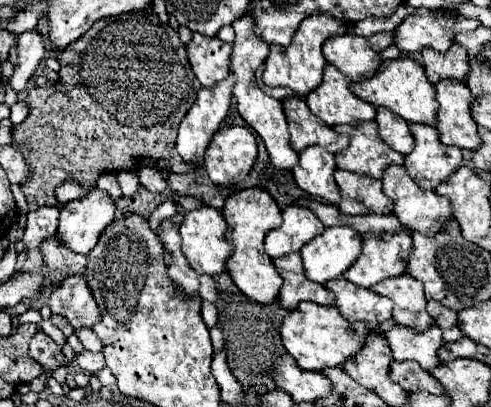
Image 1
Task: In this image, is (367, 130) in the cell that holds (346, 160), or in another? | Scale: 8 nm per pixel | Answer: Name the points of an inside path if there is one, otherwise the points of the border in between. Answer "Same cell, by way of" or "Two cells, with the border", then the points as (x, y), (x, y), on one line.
Same cell, by way of (350, 161), (373, 151)

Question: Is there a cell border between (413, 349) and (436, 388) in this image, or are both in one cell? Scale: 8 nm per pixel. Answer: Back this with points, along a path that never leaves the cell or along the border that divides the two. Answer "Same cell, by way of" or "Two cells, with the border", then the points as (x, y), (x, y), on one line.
Two cells, with the border (395, 361), (415, 361), (415, 363), (419, 364), (419, 367), (424, 368), (424, 370), (430, 371)

